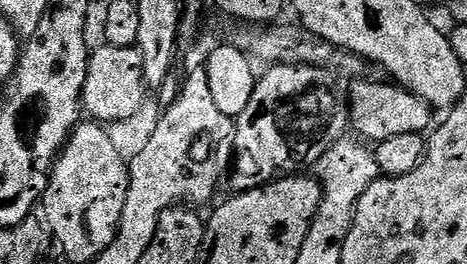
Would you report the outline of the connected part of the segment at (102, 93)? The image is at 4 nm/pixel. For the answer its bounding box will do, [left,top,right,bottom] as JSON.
[83,43,146,126]

